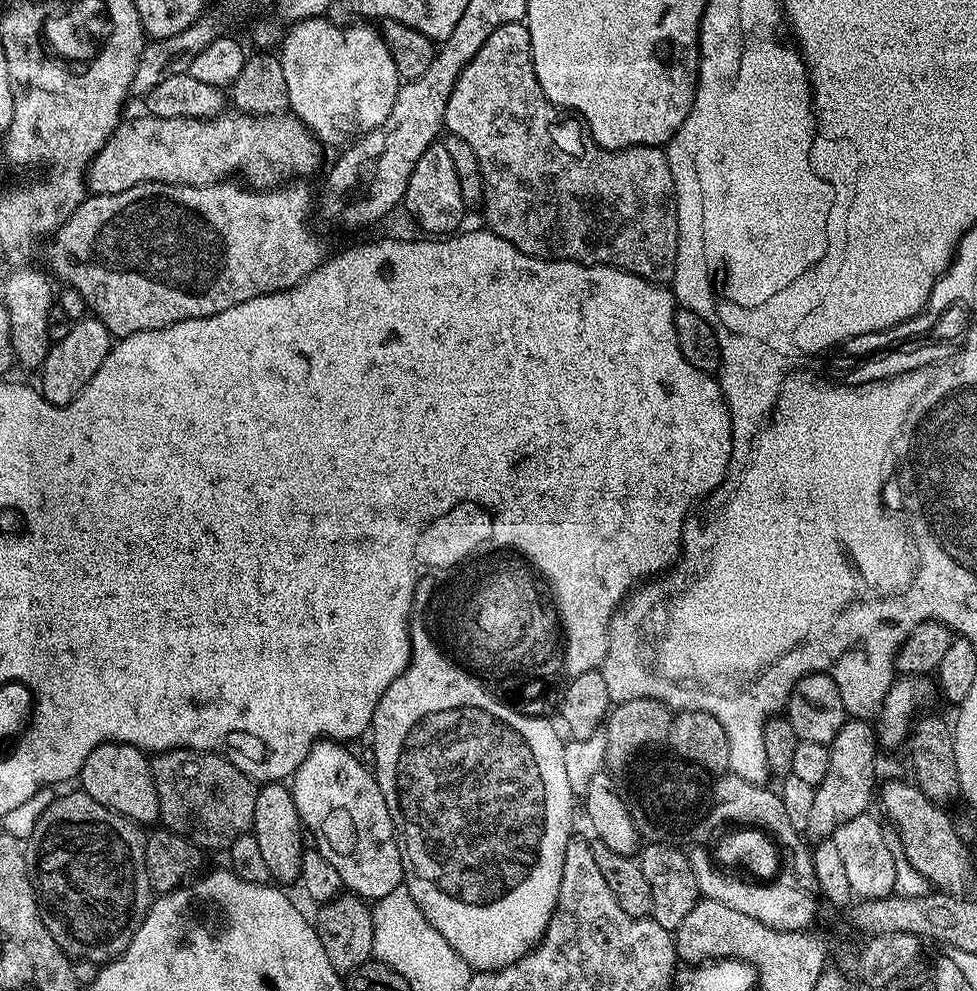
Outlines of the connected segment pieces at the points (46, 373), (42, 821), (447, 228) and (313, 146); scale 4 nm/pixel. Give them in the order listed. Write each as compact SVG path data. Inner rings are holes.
M88 314L75 321L70 326L70 334L66 334L66 338L55 341L49 347L46 358L38 369L38 391L46 398L46 402L58 405L71 402L84 389L86 382L90 382L90 378L98 374L98 366L102 366L113 343L112 333L95 315Z
M83 790L75 791L58 797L37 818L32 837L26 840L26 855L34 865L36 898L44 914L46 930L54 934L54 942L58 942L69 957L103 966L130 946L152 907L154 889L144 857L146 832L141 825L102 806L102 802L94 802Z
M442 142L426 146L422 150L422 158L414 162L414 174L410 174L410 182L406 182L403 207L408 207L410 215L416 219L421 233L432 238L444 238L455 233L461 227L466 209L462 198L462 186L458 186L458 170L454 170L454 161Z
M225 110L218 116L212 116L209 120L195 120L194 118L158 118L141 114L133 120L125 119L110 134L110 138L98 150L96 156L88 164L86 173L86 188L89 193L101 196L102 194L118 194L122 190L130 190L130 186L135 184L219 184L227 181L237 172L240 176L245 176L249 185L255 186L257 189L275 188L283 185L285 182L295 181L297 178L308 178L312 171L320 164L320 151L322 145L319 140L313 136L312 132L306 127L297 116L291 114L281 114L279 116L251 116L245 112L235 110Z

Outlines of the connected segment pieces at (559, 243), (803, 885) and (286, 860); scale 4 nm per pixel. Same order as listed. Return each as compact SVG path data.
M517 22L498 26L486 42L482 42L482 50L474 54L474 58L462 70L458 82L454 82L454 90L446 102L444 110L444 128L451 135L462 138L474 150L474 158L478 158L480 173L484 179L484 203L482 213L487 231L506 238L518 250L531 256L540 256L543 260L577 260L580 264L607 264L610 268L624 268L650 280L654 284L667 285L675 276L675 258L678 254L678 218L676 217L675 186L672 185L670 162L663 147L634 146L619 148L613 152L609 148L598 146L588 133L588 126L579 116L558 107L546 94L542 94L542 86L538 86L538 78L532 65L532 47L530 46L530 30L527 23Z
M728 772L715 779L716 799L715 811L711 812L704 820L705 825L712 828L725 826L756 827L767 833L773 839L778 854L781 858L781 865L786 870L781 871L778 880L782 883L794 886L804 892L811 894L819 891L818 870L813 865L812 853L809 845L806 846L802 840L801 831L796 828L787 816L786 806L783 805L779 793L775 789L768 789L768 786L758 785L742 779L736 773Z
M268 782L257 791L256 801L254 802L254 822L252 823L251 835L258 838L258 846L264 855L266 867L270 869L273 881L280 886L288 886L291 882L299 881L300 871L302 870L302 854L306 850L304 844L304 836L306 840L306 832L300 822L298 814L298 806L294 806L294 798L292 797L292 789L284 782Z

